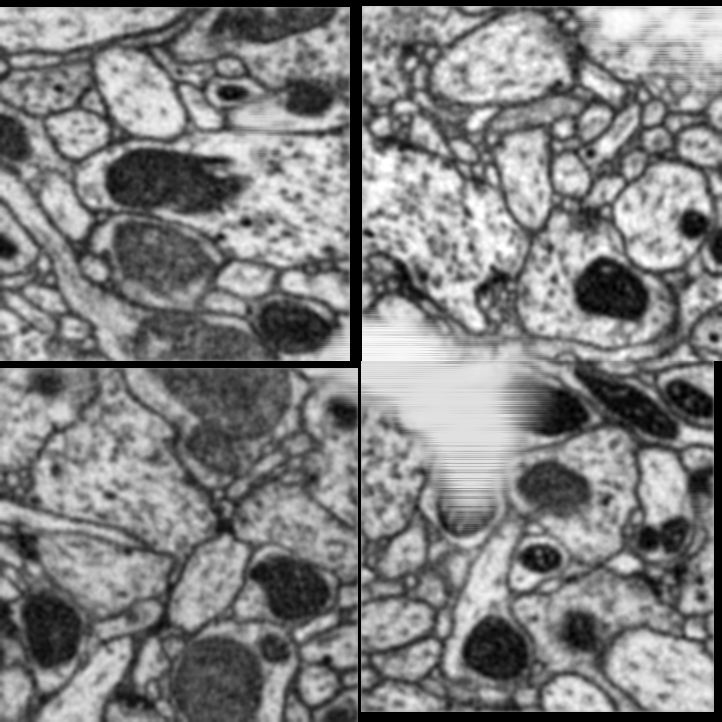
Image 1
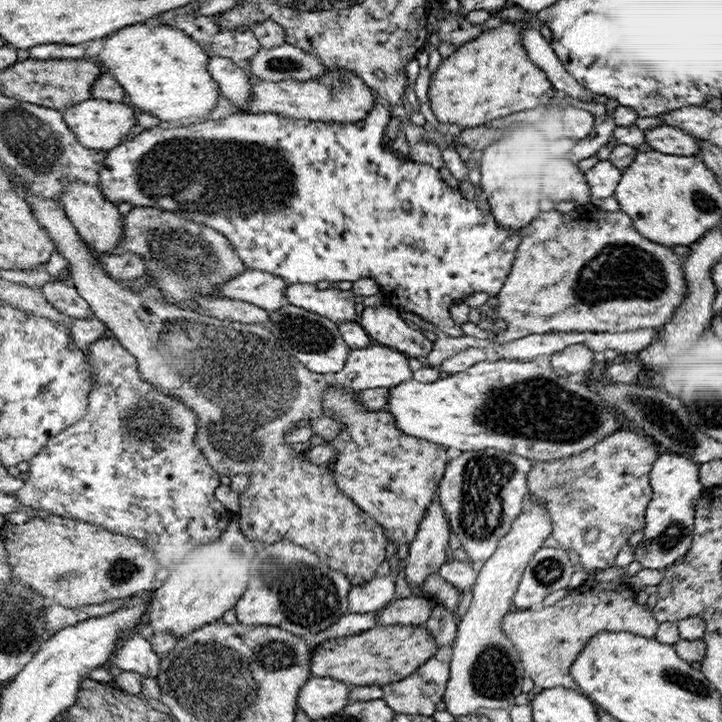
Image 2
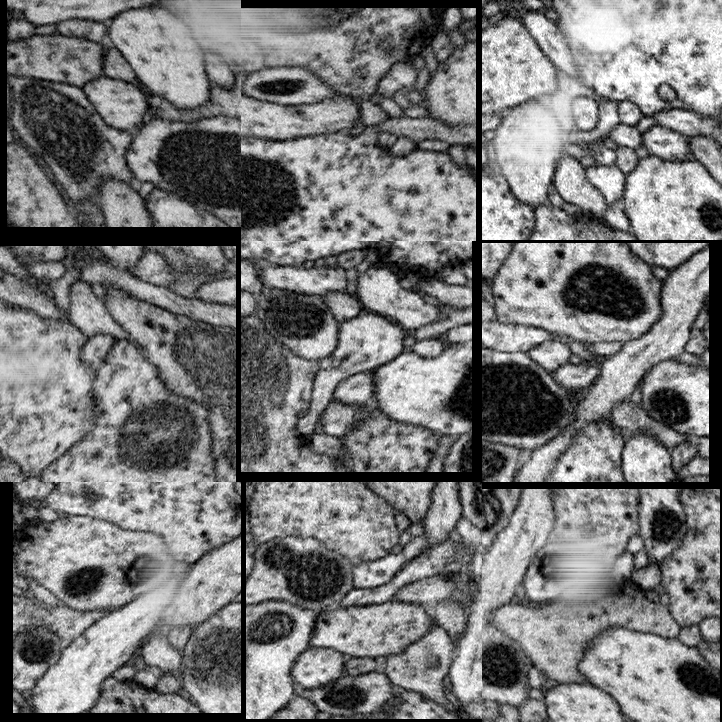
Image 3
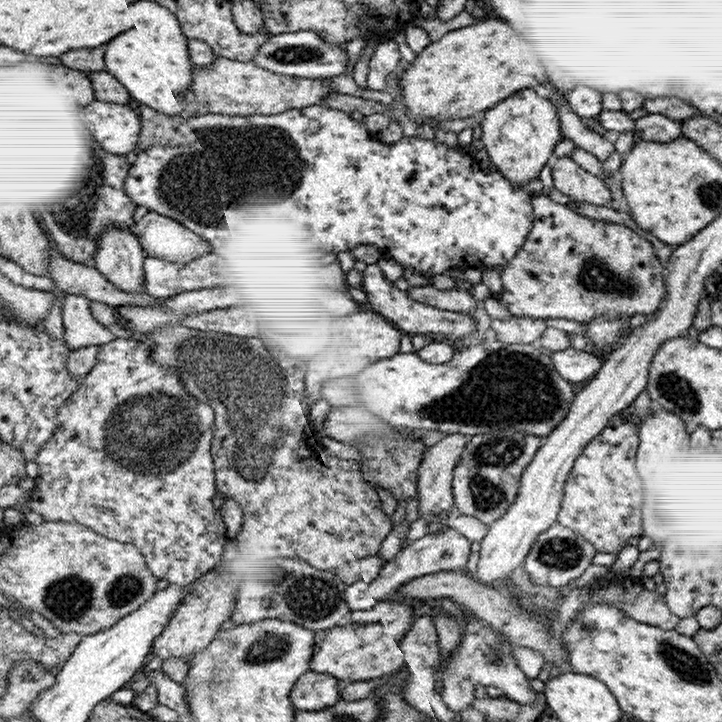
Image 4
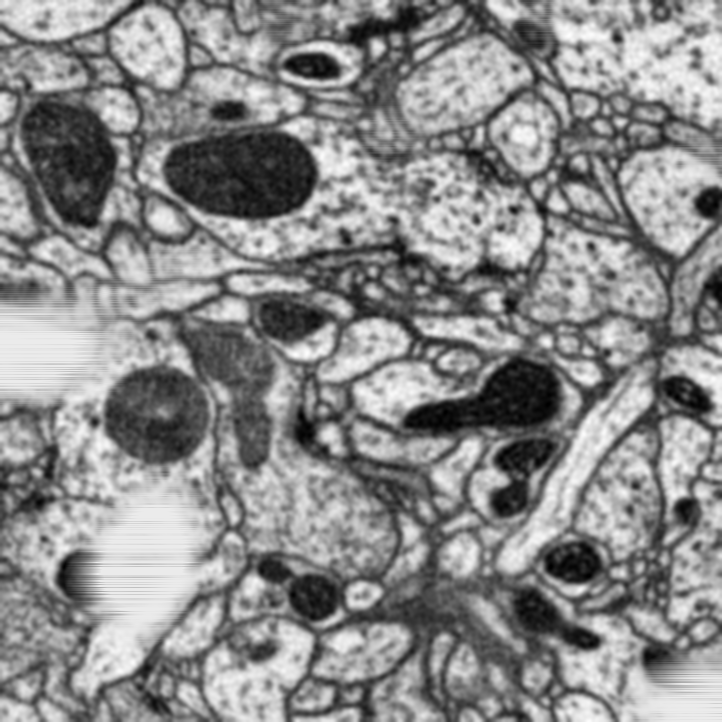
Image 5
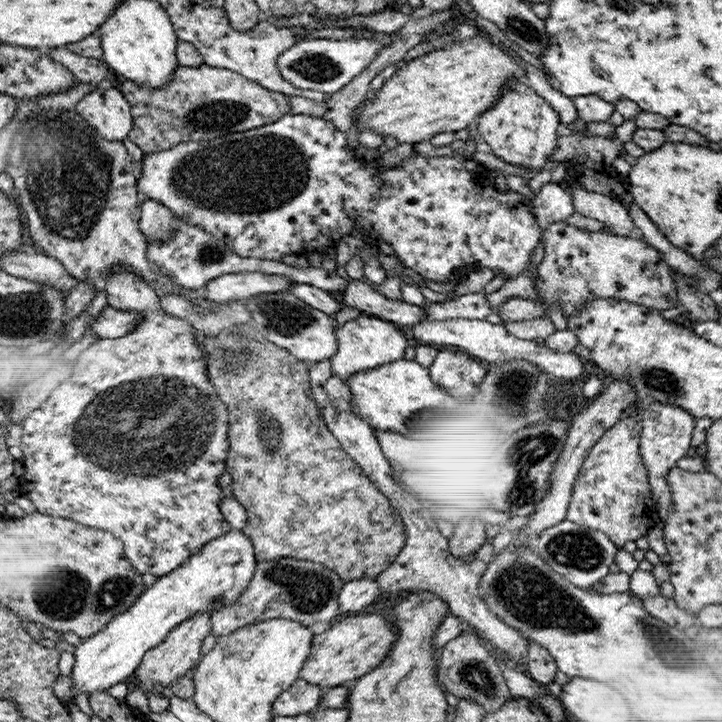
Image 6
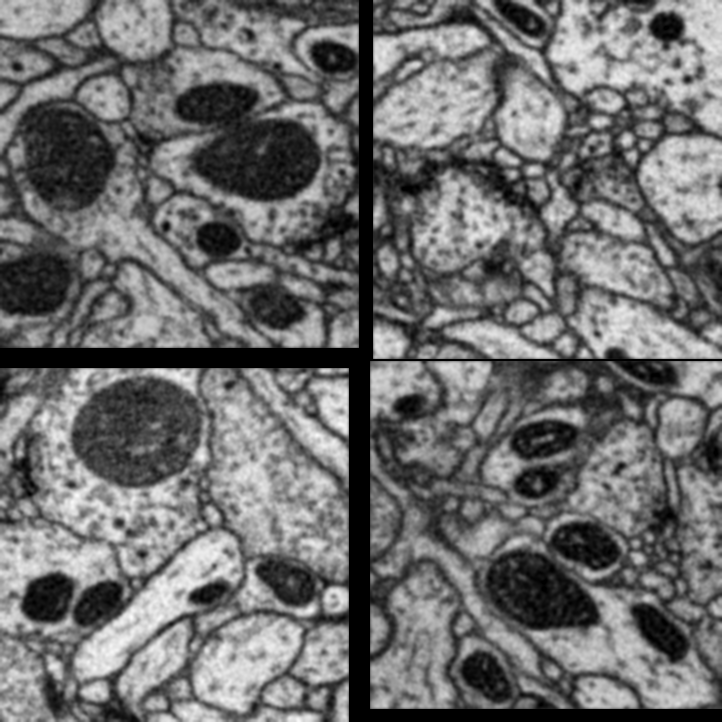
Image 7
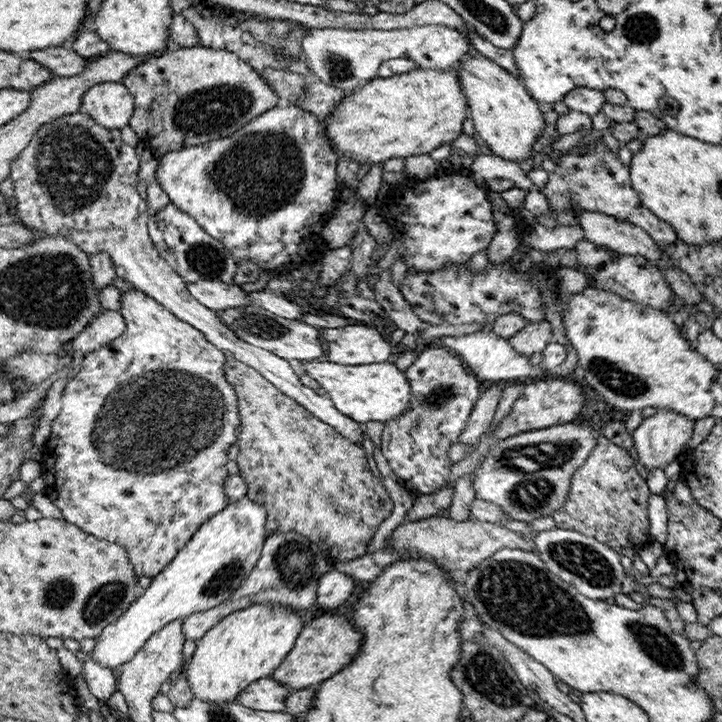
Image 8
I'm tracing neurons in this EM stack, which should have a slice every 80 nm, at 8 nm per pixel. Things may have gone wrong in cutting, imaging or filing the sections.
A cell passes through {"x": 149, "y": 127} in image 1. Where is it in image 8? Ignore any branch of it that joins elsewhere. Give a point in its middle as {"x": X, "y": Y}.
{"x": 137, "y": 18}

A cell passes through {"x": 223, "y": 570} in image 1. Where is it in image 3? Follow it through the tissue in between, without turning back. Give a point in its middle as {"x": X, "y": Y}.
{"x": 211, "y": 584}

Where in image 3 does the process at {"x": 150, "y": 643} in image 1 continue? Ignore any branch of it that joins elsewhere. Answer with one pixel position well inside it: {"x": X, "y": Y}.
{"x": 158, "y": 651}

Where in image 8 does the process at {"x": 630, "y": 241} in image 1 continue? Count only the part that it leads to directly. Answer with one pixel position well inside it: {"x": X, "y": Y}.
{"x": 699, "y": 189}

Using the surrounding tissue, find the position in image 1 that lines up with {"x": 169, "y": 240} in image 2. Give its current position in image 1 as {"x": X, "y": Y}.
{"x": 143, "y": 240}

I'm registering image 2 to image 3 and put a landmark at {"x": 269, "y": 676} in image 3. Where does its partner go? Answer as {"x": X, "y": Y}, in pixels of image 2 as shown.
{"x": 268, "y": 705}

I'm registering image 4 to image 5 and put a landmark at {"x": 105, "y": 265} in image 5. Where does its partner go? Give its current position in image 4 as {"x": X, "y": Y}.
{"x": 102, "y": 282}

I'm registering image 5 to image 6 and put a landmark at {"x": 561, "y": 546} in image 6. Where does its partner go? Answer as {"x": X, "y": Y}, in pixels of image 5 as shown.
{"x": 563, "y": 555}

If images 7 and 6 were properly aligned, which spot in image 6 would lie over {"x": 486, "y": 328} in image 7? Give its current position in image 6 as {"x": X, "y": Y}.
{"x": 479, "y": 329}

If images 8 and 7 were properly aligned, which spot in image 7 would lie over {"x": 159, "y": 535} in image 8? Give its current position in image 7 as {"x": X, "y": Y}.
{"x": 144, "y": 546}

